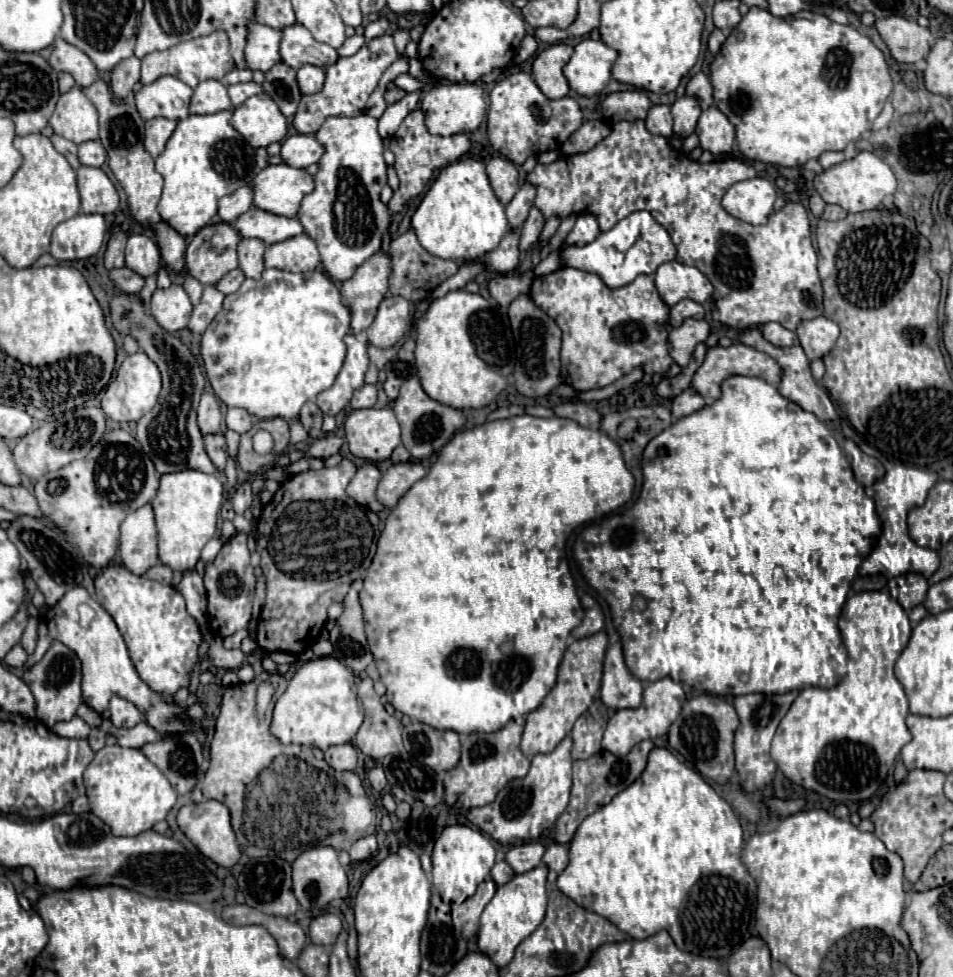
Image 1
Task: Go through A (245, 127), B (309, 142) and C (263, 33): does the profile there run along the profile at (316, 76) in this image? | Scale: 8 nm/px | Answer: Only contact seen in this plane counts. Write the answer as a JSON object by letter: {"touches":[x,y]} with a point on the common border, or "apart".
{"A":"apart","B":"apart","C":"apart"}

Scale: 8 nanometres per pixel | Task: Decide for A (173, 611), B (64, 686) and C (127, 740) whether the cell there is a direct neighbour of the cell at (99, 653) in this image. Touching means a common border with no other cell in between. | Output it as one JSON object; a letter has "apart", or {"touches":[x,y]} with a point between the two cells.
{"A":{"touches":[128,651]},"B":{"touches":[75,655]},"C":{"touches":[150,726]}}

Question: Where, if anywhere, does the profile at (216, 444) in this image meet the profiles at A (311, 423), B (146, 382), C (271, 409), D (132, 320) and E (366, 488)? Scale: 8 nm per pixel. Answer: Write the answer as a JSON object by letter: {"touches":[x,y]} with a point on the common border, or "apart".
{"A":"apart","B":"apart","C":"apart","D":{"touches":[208,454]},"E":"apart"}

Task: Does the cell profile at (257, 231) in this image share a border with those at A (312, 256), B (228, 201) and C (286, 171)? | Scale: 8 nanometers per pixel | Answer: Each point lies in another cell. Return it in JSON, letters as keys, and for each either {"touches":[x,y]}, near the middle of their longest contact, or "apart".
{"A":{"touches":[286,239]},"B":{"touches":[241,214]},"C":{"touches":[274,212]}}

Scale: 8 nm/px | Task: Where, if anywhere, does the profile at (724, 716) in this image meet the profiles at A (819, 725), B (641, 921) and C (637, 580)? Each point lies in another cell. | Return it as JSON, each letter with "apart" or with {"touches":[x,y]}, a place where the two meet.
{"A":"apart","B":{"touches":[689,765]},"C":{"touches":[715,695]}}

